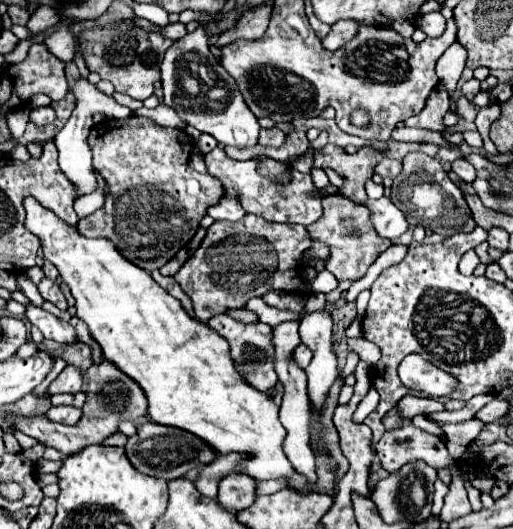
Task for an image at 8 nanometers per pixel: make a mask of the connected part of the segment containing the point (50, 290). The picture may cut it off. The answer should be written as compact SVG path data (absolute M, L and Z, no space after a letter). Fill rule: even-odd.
M44 278L44 280L38 284L38 292L42 294L44 300L56 304L60 310L66 310L66 298L64 298L64 294L62 294L62 290L60 290L60 286L58 286L56 282Z

